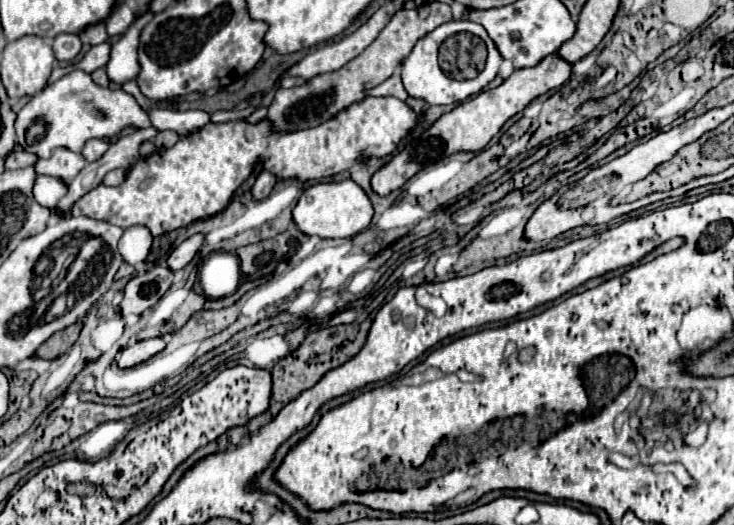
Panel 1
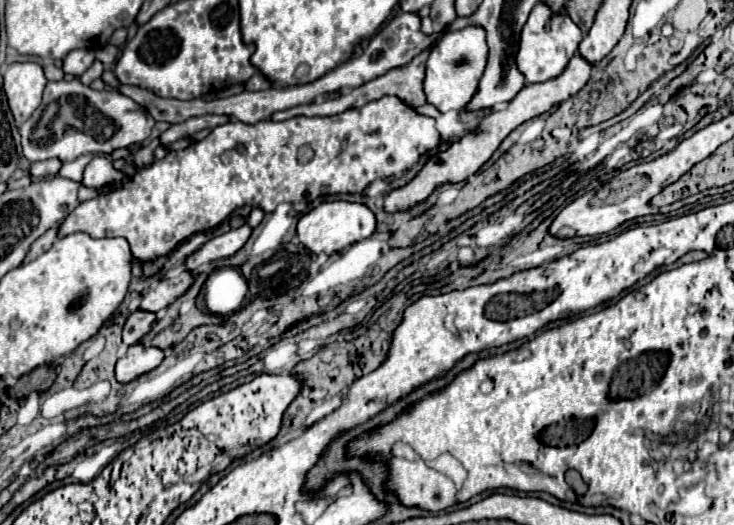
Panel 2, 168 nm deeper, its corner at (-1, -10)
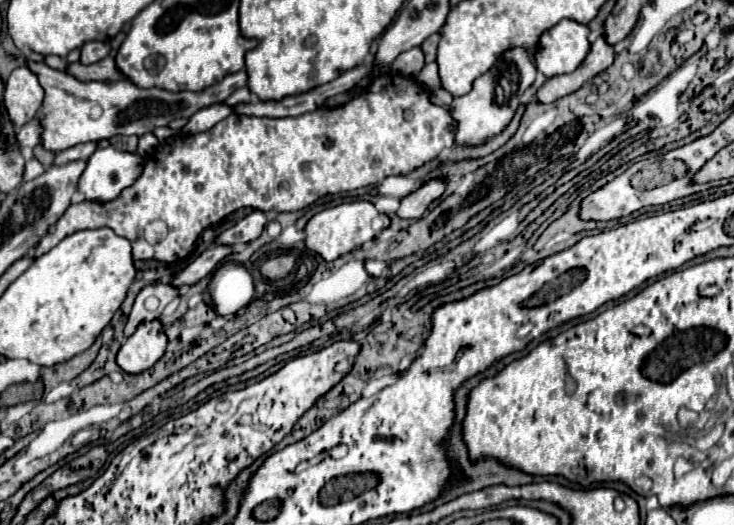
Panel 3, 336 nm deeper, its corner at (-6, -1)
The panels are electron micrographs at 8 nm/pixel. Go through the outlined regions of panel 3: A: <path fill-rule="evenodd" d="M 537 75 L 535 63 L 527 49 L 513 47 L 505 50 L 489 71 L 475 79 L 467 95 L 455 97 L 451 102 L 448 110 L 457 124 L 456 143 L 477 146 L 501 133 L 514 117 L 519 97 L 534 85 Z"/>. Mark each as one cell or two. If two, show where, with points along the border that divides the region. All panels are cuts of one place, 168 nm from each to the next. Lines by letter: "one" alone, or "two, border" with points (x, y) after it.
A: one

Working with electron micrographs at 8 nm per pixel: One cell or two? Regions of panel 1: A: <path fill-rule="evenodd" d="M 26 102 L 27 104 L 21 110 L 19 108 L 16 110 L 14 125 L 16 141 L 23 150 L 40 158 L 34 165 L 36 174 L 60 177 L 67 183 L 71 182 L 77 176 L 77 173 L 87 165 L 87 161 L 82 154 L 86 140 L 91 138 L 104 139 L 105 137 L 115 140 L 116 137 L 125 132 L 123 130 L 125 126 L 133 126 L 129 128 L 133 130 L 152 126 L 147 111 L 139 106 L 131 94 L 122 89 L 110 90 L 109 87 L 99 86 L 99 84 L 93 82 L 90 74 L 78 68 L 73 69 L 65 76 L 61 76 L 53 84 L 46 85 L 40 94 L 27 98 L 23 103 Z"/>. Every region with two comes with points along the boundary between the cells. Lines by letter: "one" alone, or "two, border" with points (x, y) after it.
A: two, border (81, 153), (59, 146), (51, 155), (40, 159)

